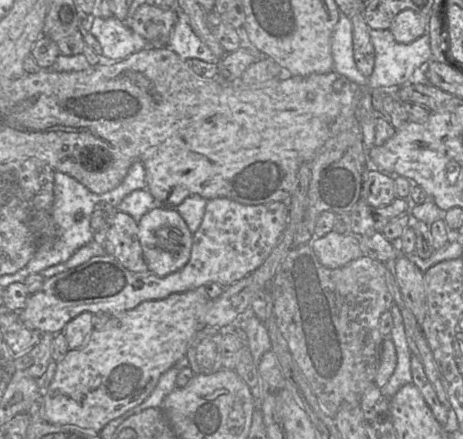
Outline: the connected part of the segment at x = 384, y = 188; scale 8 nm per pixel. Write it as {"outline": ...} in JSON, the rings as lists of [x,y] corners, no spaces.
{"outline":[[[365,169],[360,198],[375,208],[389,205],[396,199],[394,177],[377,169]]]}

